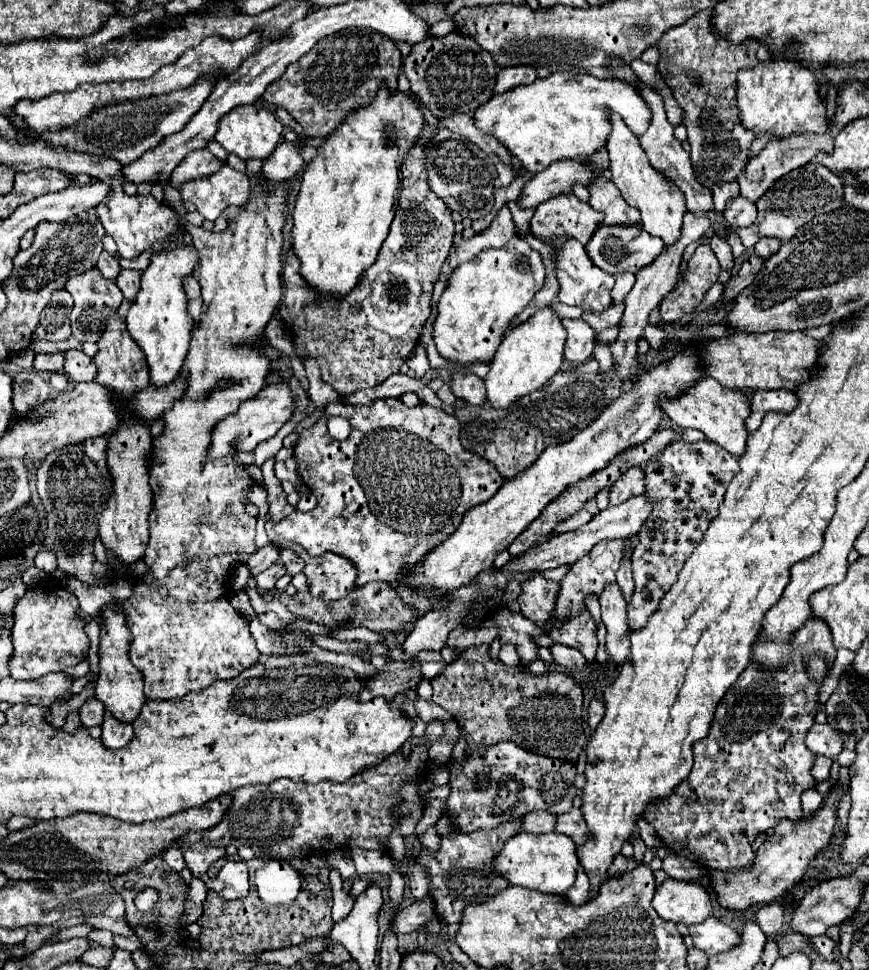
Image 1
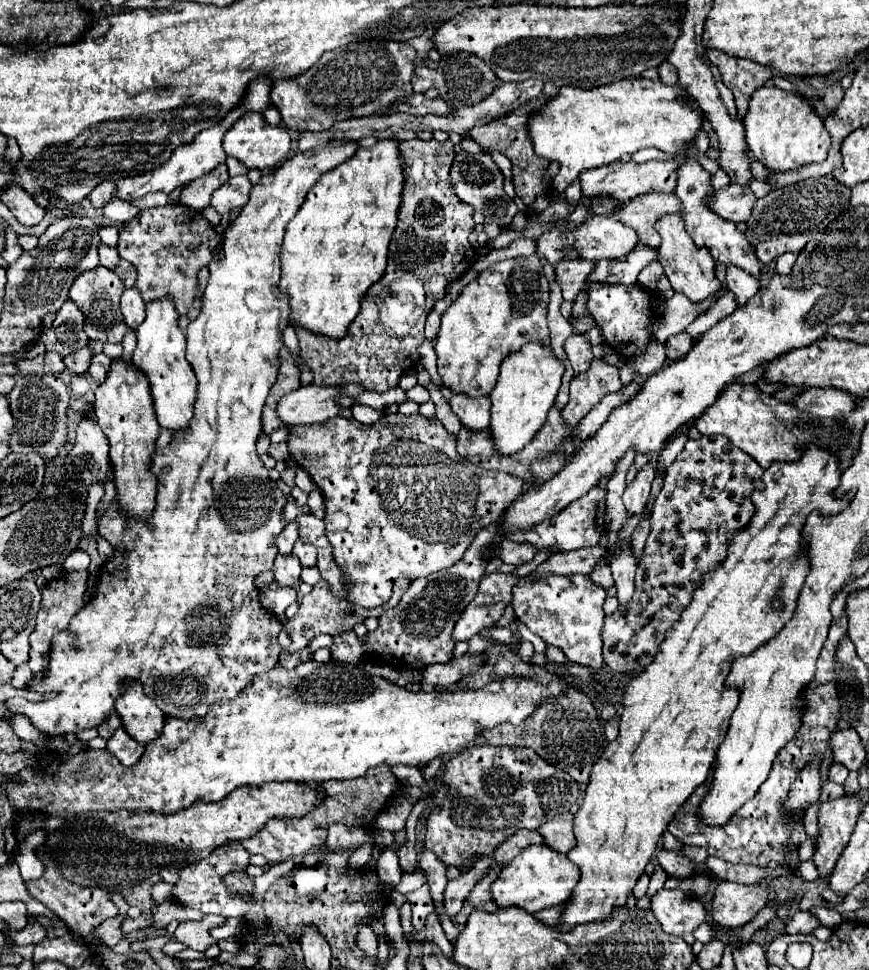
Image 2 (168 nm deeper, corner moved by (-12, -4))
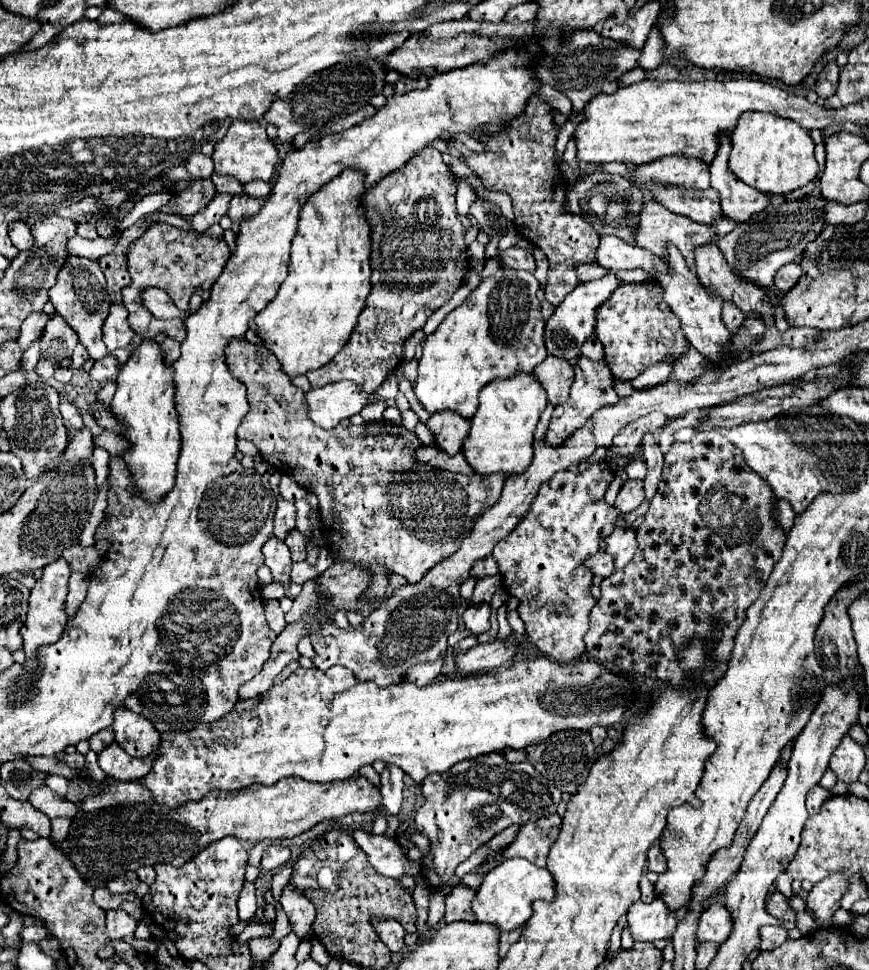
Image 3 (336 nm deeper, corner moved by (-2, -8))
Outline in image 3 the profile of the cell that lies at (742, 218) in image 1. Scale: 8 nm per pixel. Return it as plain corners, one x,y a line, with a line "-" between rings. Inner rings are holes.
647,184
647,190
653,194
653,200
661,202
667,210
687,216
699,224
713,224
721,216
721,206
717,202
717,192
693,190
693,188
669,188
665,184

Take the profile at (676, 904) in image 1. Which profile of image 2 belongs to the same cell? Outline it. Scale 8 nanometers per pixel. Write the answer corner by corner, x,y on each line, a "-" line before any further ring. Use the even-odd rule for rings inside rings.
661,888
651,898
651,910
655,912
663,930
675,936
695,932
707,918
705,904
693,896
683,894
681,888

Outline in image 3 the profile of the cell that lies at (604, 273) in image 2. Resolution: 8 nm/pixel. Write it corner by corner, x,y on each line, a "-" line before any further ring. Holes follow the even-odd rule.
609,270
609,274
605,278
599,280
591,280
589,284
579,284
565,300
561,306
555,308
553,316
547,320
545,324
545,346
547,352
551,356
557,358
565,358
565,360
573,360
581,354
581,346
583,342
595,332
595,314
597,308
609,300
611,292
617,288
617,276
613,270

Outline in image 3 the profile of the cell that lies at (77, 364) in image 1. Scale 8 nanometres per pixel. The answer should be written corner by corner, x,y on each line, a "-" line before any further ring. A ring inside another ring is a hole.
107,354
105,358
101,358
101,360
95,362
95,366
89,372
89,376
95,382
109,382
109,380
113,380
117,376
117,372
119,372
117,358
113,358
111,354

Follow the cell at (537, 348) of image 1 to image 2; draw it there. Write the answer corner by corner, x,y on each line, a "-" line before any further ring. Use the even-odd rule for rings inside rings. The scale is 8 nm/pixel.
539,340
527,342
521,350
513,350
501,364
501,374
491,390
491,434
497,450
503,456
515,454
531,442
535,432
545,424
549,408
555,404
555,396
561,386
565,366
553,354
549,344

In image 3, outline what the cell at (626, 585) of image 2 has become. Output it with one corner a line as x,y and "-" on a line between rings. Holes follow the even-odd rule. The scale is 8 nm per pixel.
617,526
607,538
607,554
615,558
615,568
623,568
631,562
635,550
637,550
637,540
635,540
635,528
621,528

